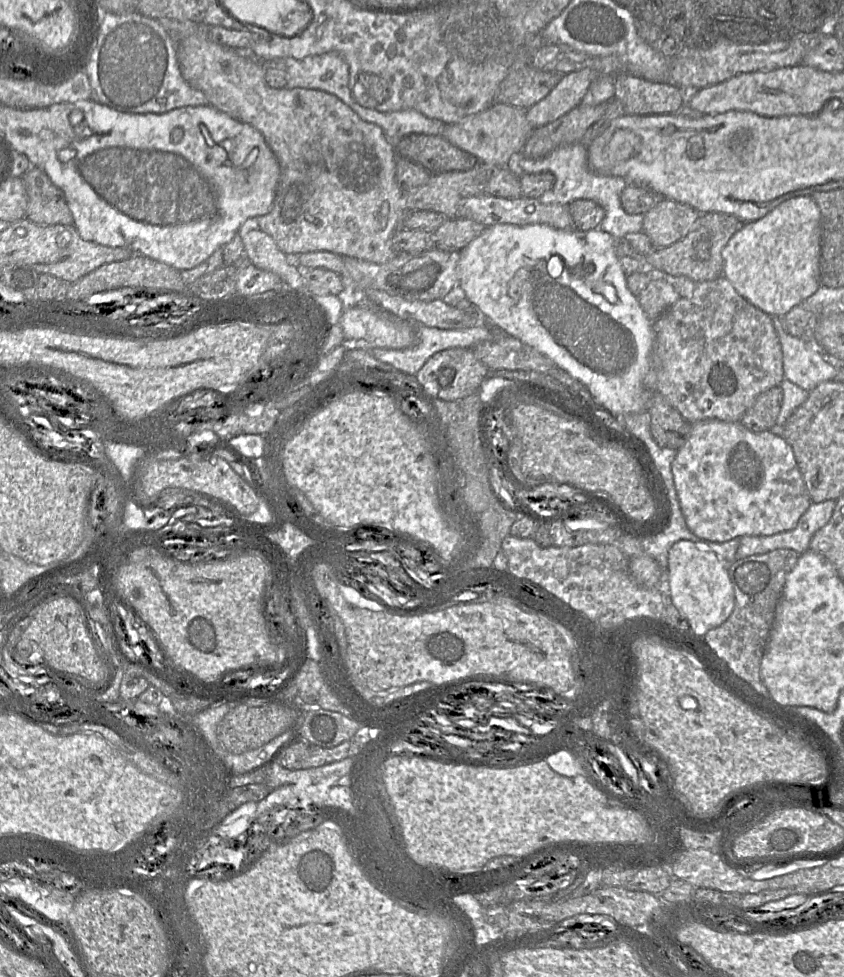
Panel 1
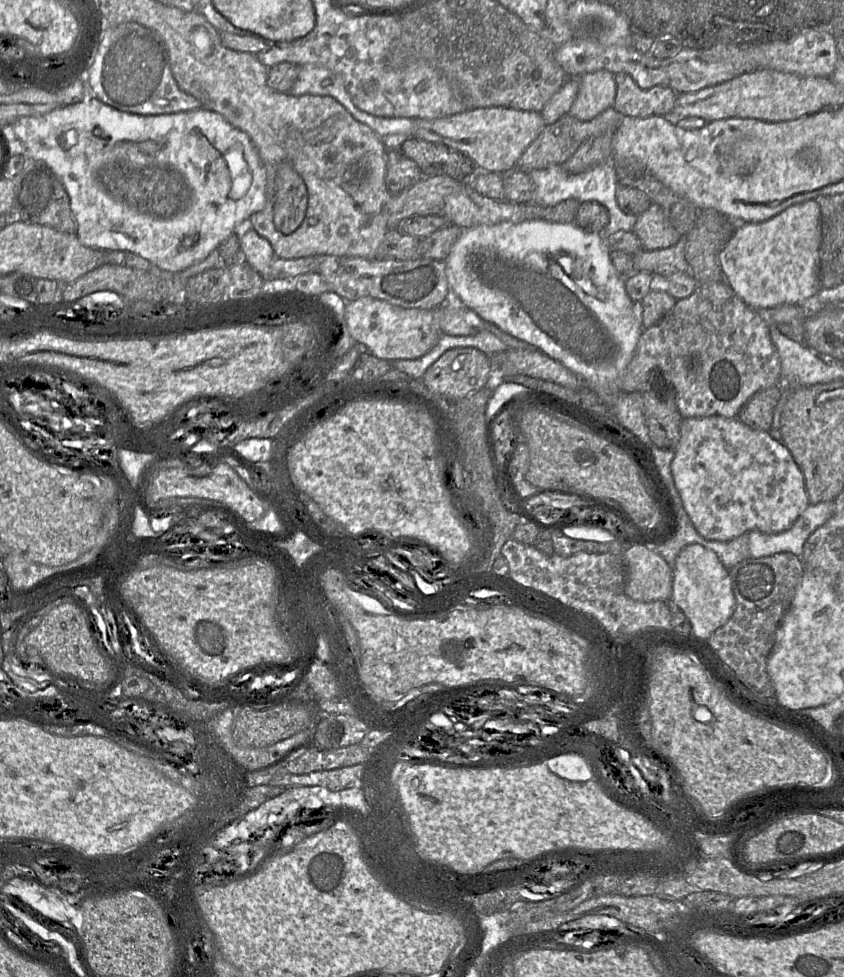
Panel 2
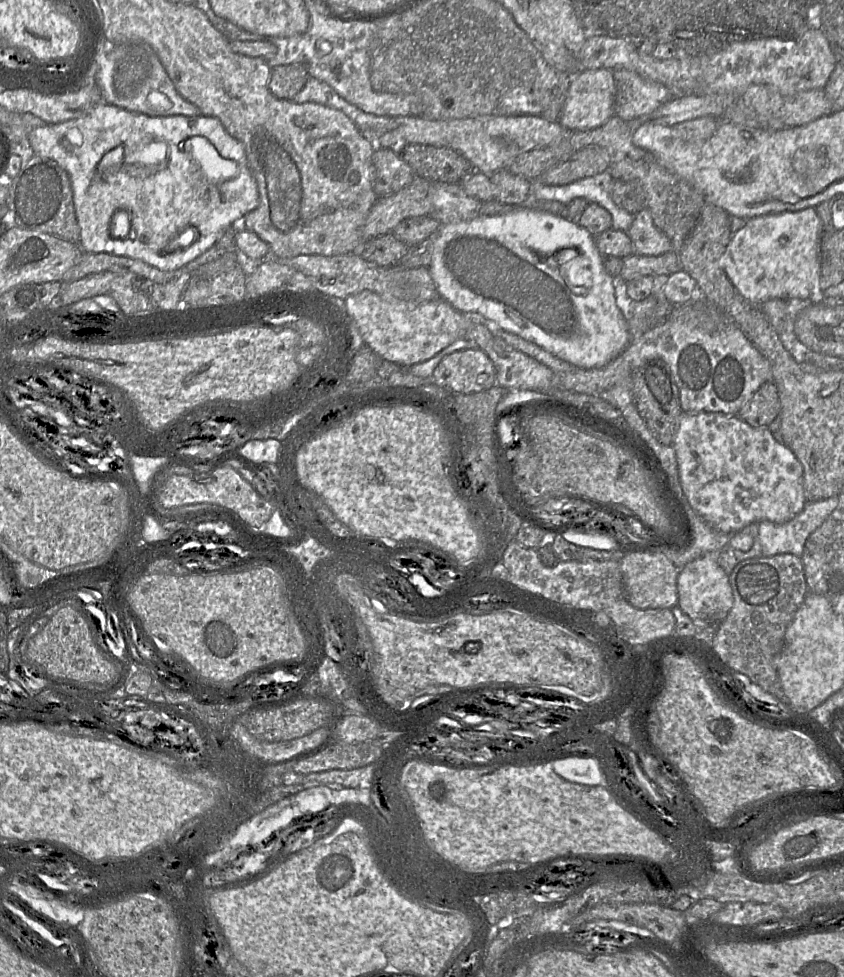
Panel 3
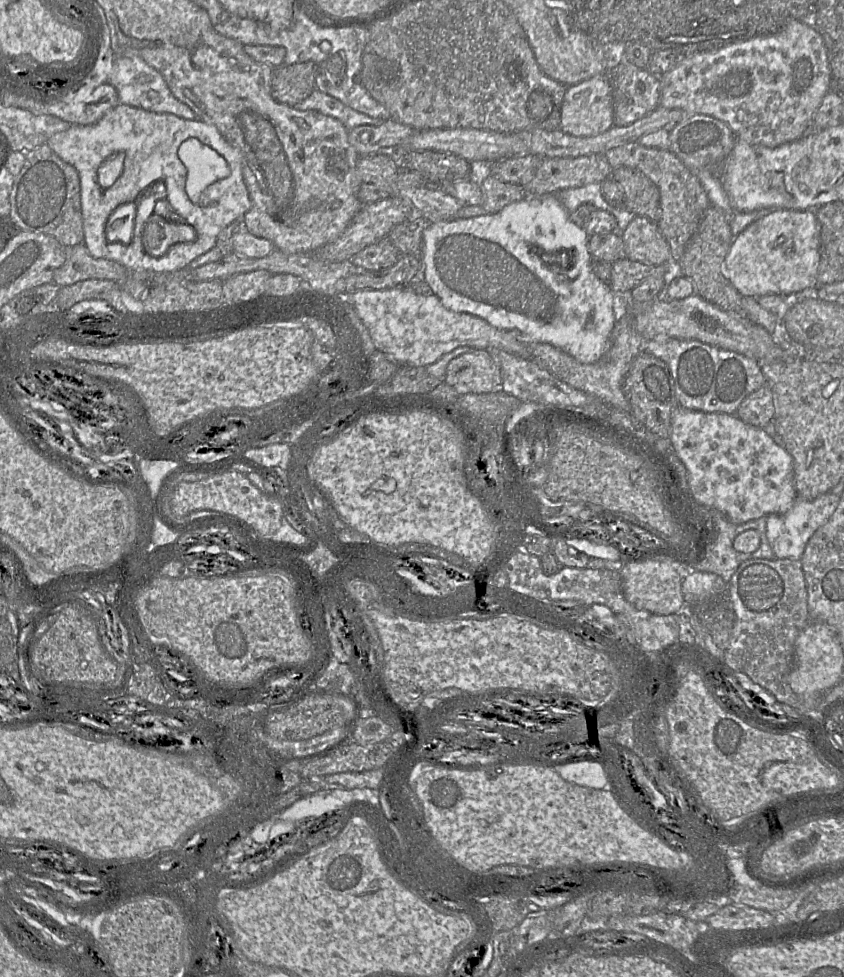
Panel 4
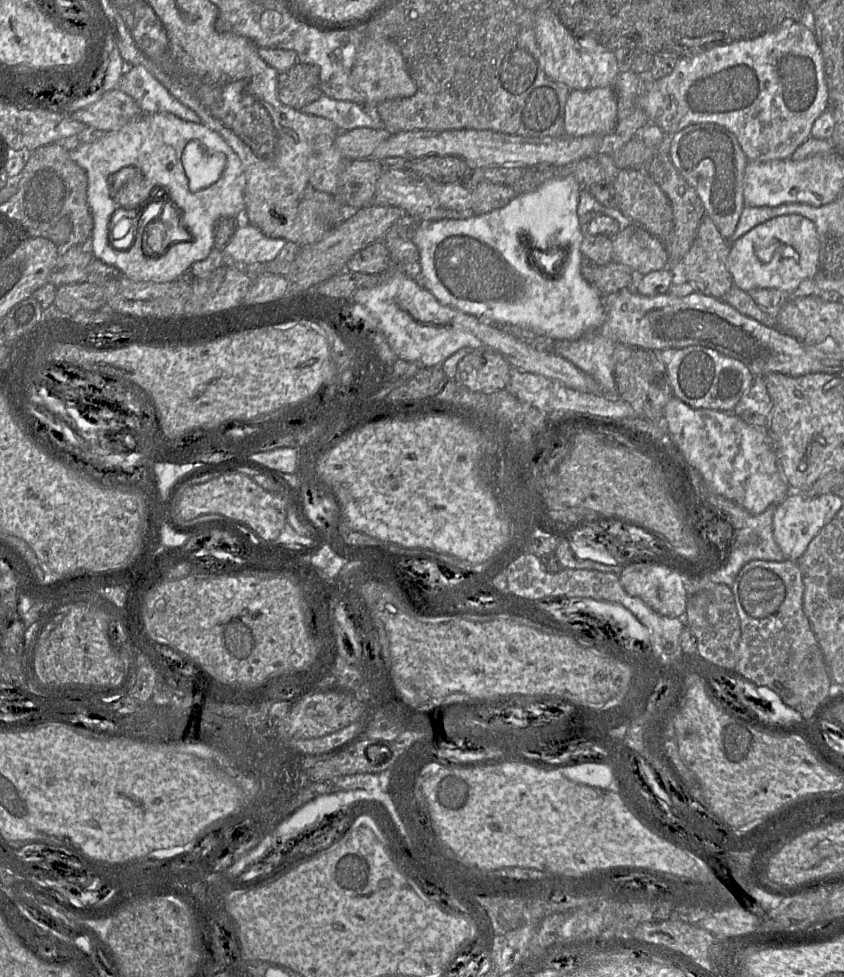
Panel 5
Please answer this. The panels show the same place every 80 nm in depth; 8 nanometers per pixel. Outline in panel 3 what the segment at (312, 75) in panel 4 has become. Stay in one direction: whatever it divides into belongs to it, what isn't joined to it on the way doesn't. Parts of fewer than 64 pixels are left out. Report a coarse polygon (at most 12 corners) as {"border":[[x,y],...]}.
{"border":[[305,63],[271,68],[269,90],[293,100],[311,77]]}

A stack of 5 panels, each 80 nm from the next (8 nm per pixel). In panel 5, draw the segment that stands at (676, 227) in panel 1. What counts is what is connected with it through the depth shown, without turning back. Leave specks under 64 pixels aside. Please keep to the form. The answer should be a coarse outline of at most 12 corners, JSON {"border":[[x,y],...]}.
{"border":[[636,223],[618,232],[612,262],[642,276],[669,267],[664,242]]}

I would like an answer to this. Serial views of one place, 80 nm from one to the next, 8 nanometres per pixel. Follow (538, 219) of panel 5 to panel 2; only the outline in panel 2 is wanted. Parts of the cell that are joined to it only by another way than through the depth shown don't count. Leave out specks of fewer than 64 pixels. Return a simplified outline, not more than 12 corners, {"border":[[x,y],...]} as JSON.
{"border":[[462,229],[450,290],[609,407],[644,329],[604,235]]}

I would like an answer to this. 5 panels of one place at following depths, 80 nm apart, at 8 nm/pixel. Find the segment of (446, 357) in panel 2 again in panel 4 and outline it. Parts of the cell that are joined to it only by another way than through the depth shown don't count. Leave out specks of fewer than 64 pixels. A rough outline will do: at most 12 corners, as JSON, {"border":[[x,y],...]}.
{"border":[[488,351],[450,361],[444,381],[461,393],[500,390]]}

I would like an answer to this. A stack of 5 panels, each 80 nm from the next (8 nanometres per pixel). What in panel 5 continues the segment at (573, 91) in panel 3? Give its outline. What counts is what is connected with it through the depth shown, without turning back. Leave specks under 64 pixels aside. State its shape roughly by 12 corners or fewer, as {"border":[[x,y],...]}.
{"border":[[613,87],[571,90],[565,135],[614,132]]}

